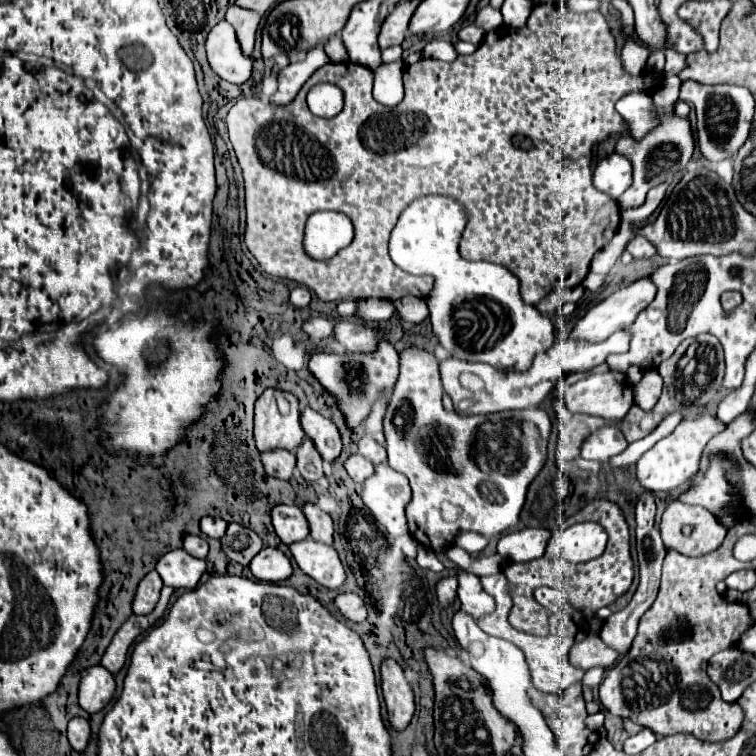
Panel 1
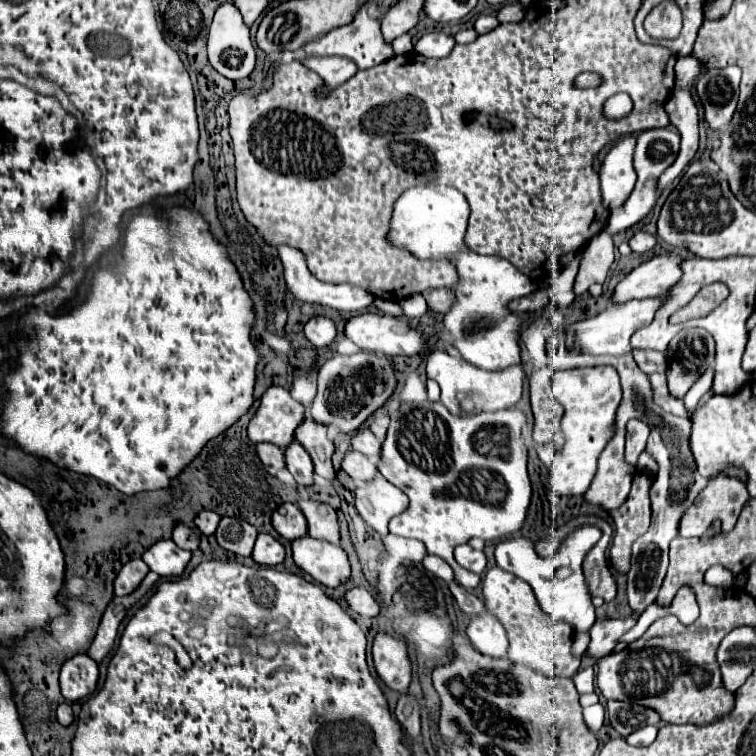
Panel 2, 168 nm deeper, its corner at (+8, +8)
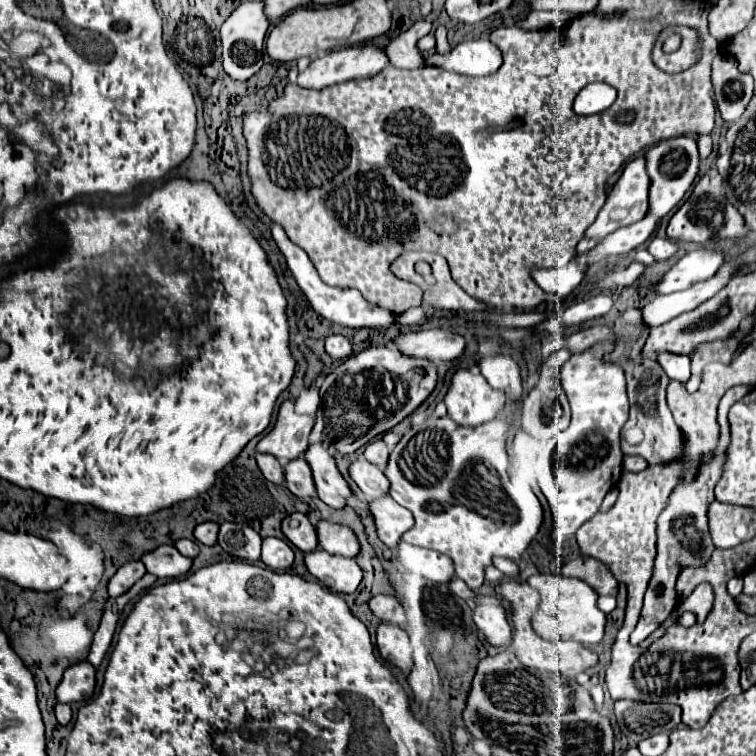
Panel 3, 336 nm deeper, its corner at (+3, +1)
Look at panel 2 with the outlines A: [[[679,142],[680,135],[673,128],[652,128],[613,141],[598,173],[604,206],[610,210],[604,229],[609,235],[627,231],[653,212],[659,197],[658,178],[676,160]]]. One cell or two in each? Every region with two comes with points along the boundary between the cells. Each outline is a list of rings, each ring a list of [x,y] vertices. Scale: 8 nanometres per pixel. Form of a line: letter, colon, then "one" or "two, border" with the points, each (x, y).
A: two, border (635, 136), (632, 157), (636, 176), (635, 182), (623, 203), (610, 211)

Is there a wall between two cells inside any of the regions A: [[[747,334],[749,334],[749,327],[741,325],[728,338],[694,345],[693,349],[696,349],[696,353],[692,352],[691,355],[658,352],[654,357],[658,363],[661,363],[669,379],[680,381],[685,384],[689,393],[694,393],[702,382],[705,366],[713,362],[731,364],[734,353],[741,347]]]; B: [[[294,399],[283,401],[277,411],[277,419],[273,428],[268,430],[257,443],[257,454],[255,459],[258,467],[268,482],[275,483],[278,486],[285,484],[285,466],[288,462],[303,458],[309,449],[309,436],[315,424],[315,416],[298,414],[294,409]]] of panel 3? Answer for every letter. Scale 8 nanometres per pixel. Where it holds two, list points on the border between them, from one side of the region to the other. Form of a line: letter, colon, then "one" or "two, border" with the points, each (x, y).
A: two, border (691, 355), (690, 374), (686, 383)
B: two, border (257, 452), (272, 454), (284, 466)

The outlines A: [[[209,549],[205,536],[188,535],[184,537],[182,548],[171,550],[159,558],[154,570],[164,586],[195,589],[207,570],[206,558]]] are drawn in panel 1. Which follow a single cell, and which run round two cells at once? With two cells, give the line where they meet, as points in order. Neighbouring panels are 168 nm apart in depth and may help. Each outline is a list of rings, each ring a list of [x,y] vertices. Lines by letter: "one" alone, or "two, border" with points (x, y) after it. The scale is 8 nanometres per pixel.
A: two, border (181, 548), (190, 555), (205, 559)

